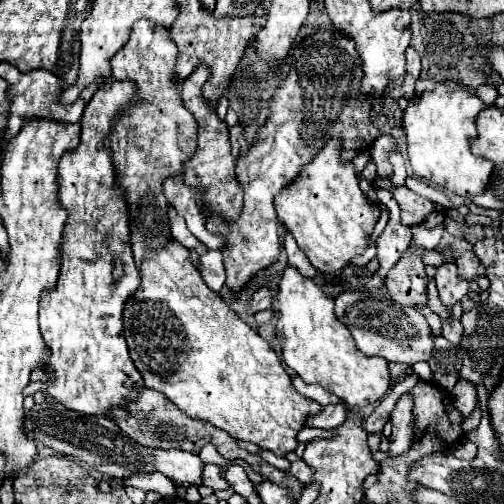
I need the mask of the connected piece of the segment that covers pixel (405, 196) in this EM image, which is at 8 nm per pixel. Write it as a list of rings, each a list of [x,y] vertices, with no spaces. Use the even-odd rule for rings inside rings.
[[[404,186],[402,188],[396,188],[396,192],[392,192],[396,202],[400,204],[400,210],[402,210],[402,222],[412,226],[412,224],[418,224],[422,222],[432,210],[434,210],[434,204],[410,190],[406,190]]]

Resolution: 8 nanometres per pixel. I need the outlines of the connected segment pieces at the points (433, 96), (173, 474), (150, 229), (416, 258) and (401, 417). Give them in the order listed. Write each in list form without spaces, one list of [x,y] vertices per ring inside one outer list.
[[[440,82],[436,90],[424,92],[418,102],[410,102],[404,112],[404,128],[408,138],[408,158],[414,174],[446,186],[466,198],[484,192],[494,166],[486,158],[470,152],[468,138],[476,136],[476,116],[486,107],[460,82]]]
[[[152,450],[152,470],[154,472],[162,472],[164,476],[168,476],[170,480],[178,482],[178,484],[202,484],[202,468],[204,462],[198,458],[198,454],[190,454],[186,450]]]
[[[138,20],[132,26],[130,40],[112,58],[112,76],[116,80],[134,80],[138,94],[144,100],[140,106],[130,106],[112,126],[112,150],[118,186],[124,190],[130,204],[132,250],[136,266],[146,256],[146,250],[160,248],[170,238],[166,196],[162,192],[164,178],[182,174],[182,164],[196,150],[196,120],[180,102],[180,80],[176,78],[178,48],[170,38],[168,28],[156,26],[150,20]]]
[[[410,240],[410,246],[404,250],[400,260],[392,266],[392,270],[386,276],[386,288],[394,302],[418,306],[426,304],[426,274],[420,254],[424,252],[422,246],[418,246],[414,240]]]
[[[404,394],[392,410],[392,436],[388,456],[406,454],[410,444],[412,444],[412,398]]]

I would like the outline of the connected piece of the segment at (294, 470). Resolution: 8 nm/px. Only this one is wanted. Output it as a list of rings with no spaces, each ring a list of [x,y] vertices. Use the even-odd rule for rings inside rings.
[[[296,460],[296,462],[292,462],[290,464],[290,468],[286,470],[290,476],[294,476],[294,478],[298,478],[302,484],[310,484],[310,480],[312,480],[312,470],[308,468],[308,464],[306,462],[302,462],[302,460]]]

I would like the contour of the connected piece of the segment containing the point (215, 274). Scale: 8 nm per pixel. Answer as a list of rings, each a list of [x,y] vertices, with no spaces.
[[[208,250],[206,254],[200,256],[200,272],[204,282],[214,290],[220,292],[220,288],[226,282],[226,270],[224,270],[224,258],[222,250]]]

